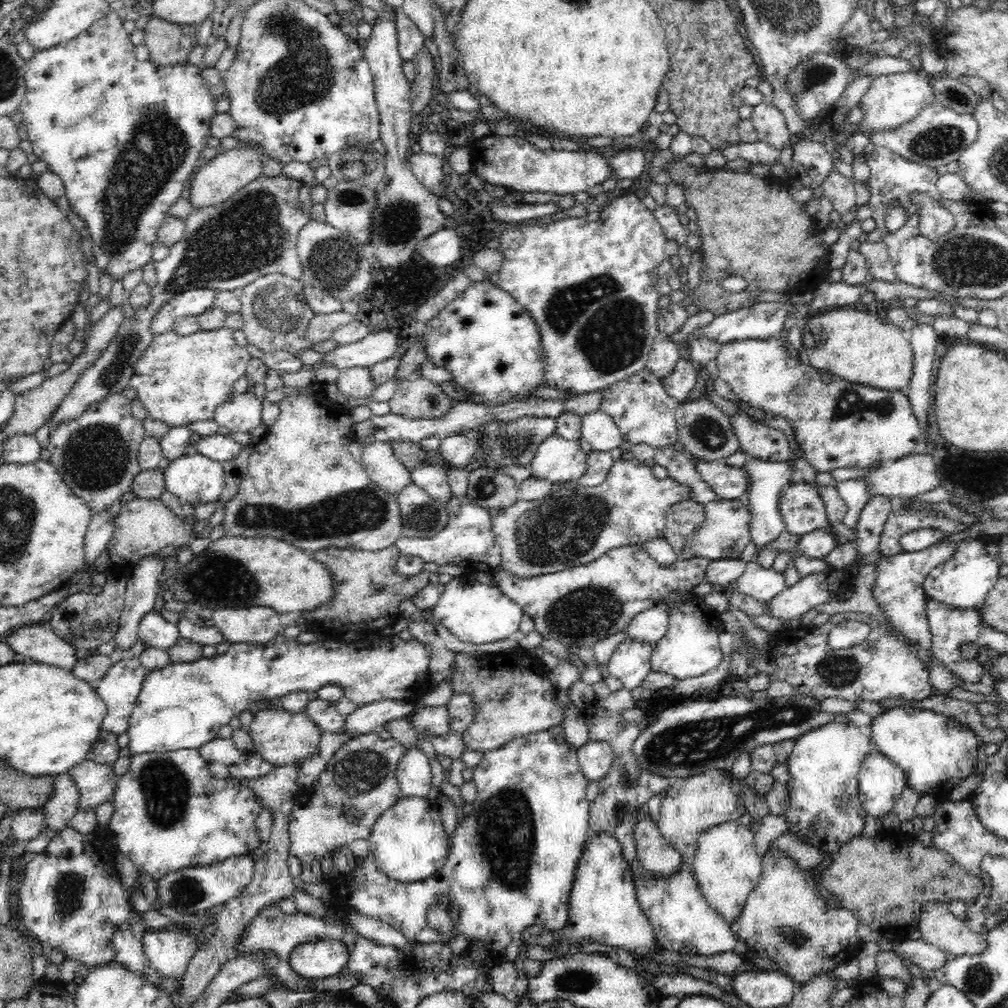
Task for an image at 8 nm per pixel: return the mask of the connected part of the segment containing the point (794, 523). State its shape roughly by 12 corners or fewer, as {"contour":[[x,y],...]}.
{"contour":[[790,484],[780,501],[785,532],[830,528],[814,484]]}

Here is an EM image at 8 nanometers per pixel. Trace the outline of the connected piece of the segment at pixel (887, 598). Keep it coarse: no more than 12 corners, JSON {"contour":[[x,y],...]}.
{"contour":[[940,540],[875,563],[871,590],[894,630],[936,658],[923,582],[955,553]]}

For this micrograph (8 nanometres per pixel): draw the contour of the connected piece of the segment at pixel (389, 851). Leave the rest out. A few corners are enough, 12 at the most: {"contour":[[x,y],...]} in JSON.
{"contour":[[402,797],[367,838],[380,870],[426,880],[446,862],[438,801]]}

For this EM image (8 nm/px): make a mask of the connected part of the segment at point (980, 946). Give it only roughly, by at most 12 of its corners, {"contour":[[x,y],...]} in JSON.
{"contour":[[940,901],[924,904],[918,936],[951,957],[984,952],[972,931]]}

